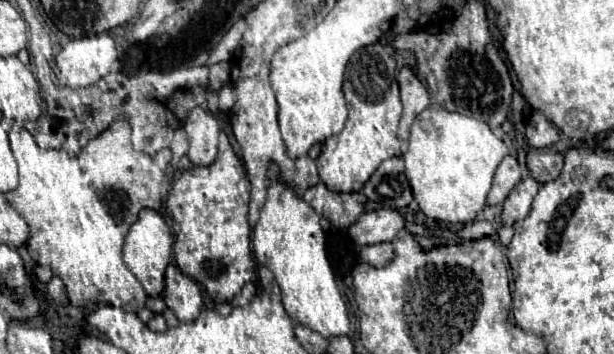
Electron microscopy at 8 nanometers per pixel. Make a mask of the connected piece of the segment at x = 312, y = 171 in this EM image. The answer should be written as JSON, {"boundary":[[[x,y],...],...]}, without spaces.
{"boundary":[[[301,156],[295,160],[295,188],[307,190],[319,182],[315,162],[309,156]]]}

